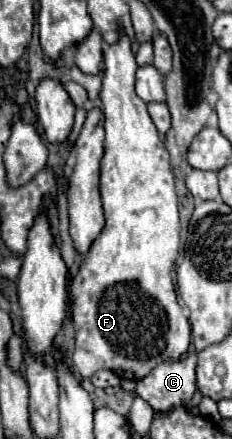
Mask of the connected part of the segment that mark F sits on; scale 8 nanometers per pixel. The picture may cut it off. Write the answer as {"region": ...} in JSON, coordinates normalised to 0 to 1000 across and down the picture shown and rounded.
{"region":[[[522,73],[513,91],[478,105],[461,105],[461,114],[444,118],[444,146],[453,146],[453,164],[444,164],[444,196],[435,196],[435,232],[444,246],[435,255],[453,260],[453,351],[435,360],[435,456],[444,456],[444,478],[453,478],[453,519],[444,528],[418,538],[418,547],[401,551],[384,579],[366,583],[358,601],[341,606],[341,624],[323,629],[315,647],[306,647],[306,683],[315,683],[315,743],[323,743],[323,806],[315,806],[315,829],[341,843],[341,852],[358,861],[392,861],[409,847],[427,843],[487,843],[513,861],[556,861],[556,866],[599,866],[616,856],[634,856],[685,825],[703,825],[711,815],[780,815],[823,779],[823,743],[772,697],[763,683],[763,665],[746,651],[746,633],[737,633],[737,615],[746,601],[772,583],[784,551],[776,540],[780,510],[772,510],[772,478],[763,478],[763,442],[754,442],[754,405],[746,392],[728,383],[728,346],[711,342],[703,319],[685,314],[668,282],[651,278],[651,264],[634,255],[634,237],[582,214],[582,164],[591,164],[591,141],[582,141],[582,123],[565,114],[565,87]]]}

